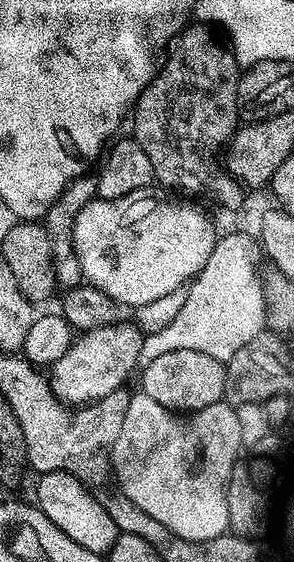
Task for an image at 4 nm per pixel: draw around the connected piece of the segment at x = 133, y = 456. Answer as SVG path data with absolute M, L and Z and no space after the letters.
M133 393L129 397L127 413L123 413L119 437L115 437L111 462L117 486L143 509L143 513L147 513L147 517L155 517L159 525L179 537L207 541L229 531L225 487L235 470L233 462L237 459L237 450L242 447L237 409L228 402L207 405L207 409L192 413L178 413L167 410L151 397Z

